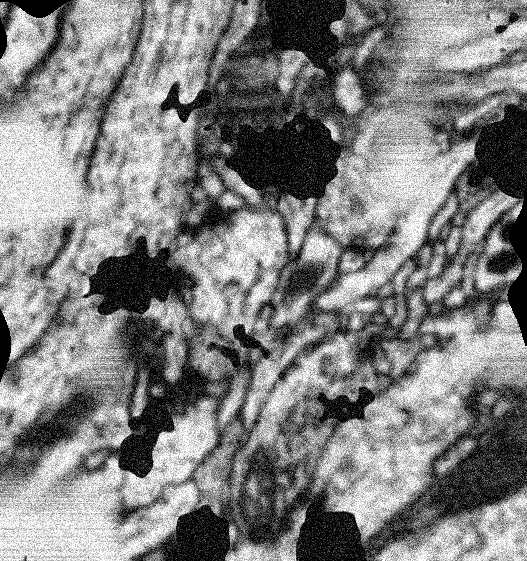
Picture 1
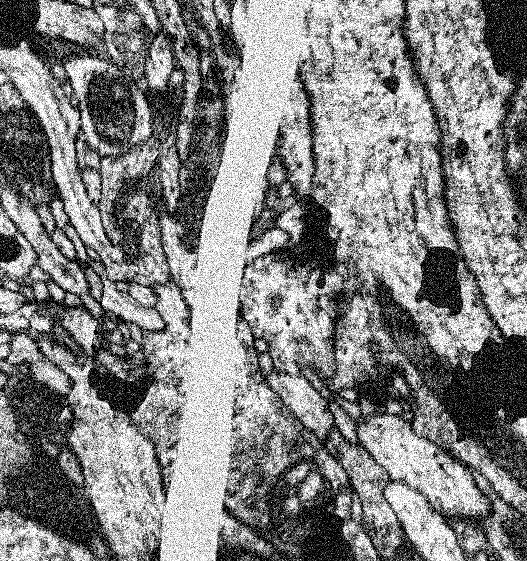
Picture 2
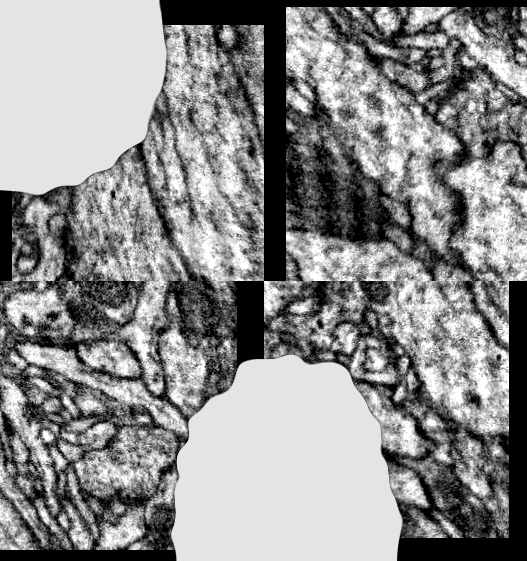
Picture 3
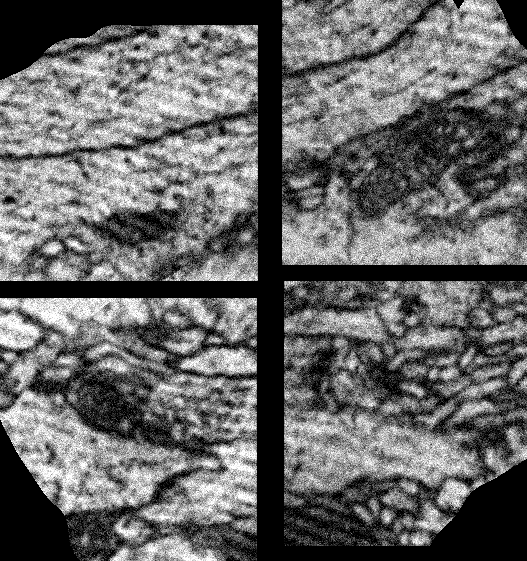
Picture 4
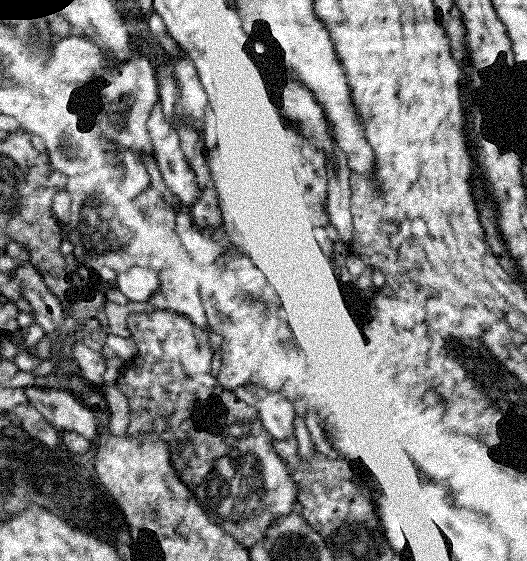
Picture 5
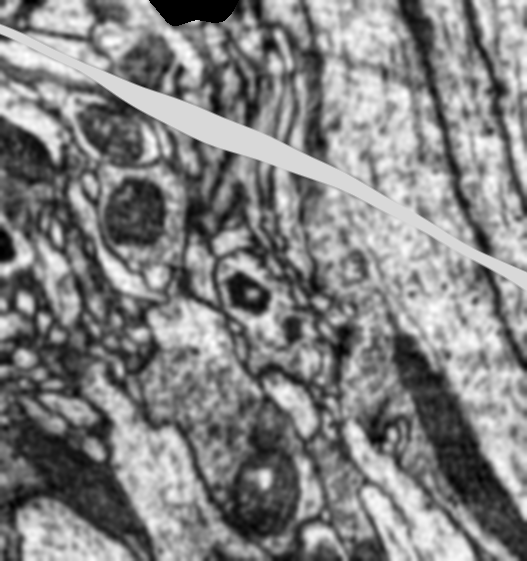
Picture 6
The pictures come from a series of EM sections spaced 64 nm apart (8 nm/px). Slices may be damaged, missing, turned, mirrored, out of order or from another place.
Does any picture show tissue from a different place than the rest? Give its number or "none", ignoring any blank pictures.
none

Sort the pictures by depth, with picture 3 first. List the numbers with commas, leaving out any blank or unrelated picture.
3, 4, 1, 2, 6, 5

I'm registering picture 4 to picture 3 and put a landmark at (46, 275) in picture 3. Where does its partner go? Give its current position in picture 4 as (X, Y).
(249, 242)

